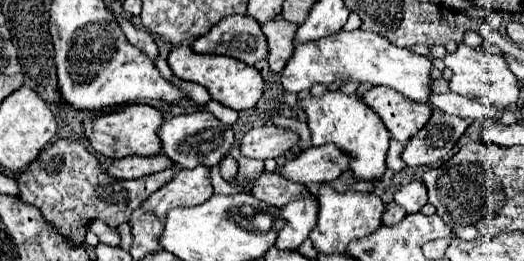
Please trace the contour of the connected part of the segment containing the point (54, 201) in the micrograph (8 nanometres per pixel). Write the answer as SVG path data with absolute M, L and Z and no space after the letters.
M59 139L57 143L45 147L37 161L29 165L19 177L19 197L35 205L49 223L57 225L61 235L65 235L73 245L83 243L85 237L85 221L89 217L103 219L107 225L117 227L125 221L129 221L129 215L145 201L151 193L161 189L165 183L169 183L177 173L177 167L163 169L153 175L145 175L141 179L131 181L119 181L115 177L109 177L105 171L101 171L99 161L79 143L73 139Z

